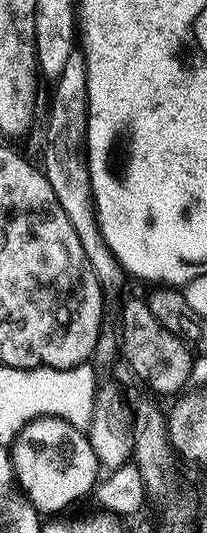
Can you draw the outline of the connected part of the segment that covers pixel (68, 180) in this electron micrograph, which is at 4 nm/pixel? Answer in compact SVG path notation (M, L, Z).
M73 49L67 56L67 64L63 64L63 72L56 75L57 87L53 90L53 108L49 114L49 138L53 143L45 154L43 172L55 188L55 196L59 196L59 204L73 221L73 226L82 239L89 237L98 229L98 219L95 217L95 202L91 197L89 183L89 168L84 157L77 153L86 149L85 123L89 109L89 93L87 92L87 64L85 55L80 49Z

